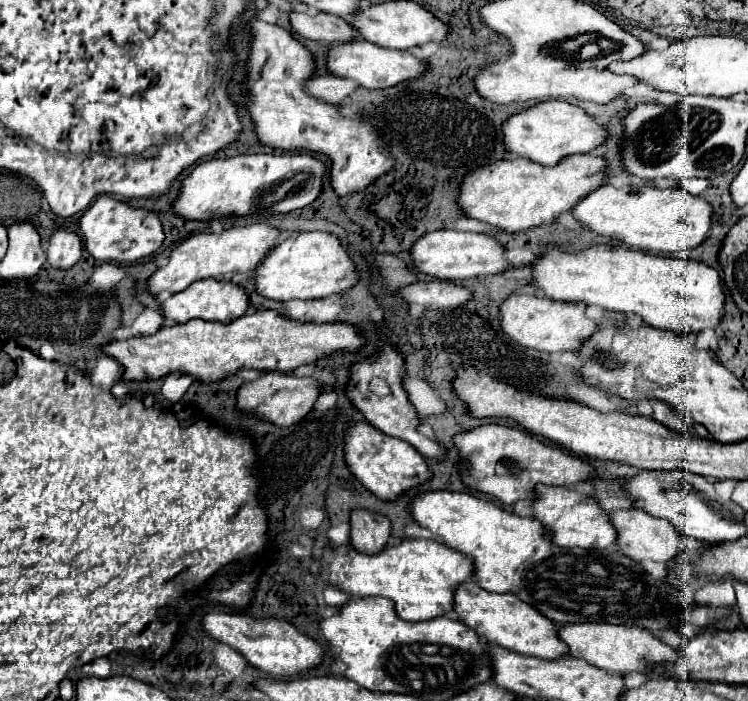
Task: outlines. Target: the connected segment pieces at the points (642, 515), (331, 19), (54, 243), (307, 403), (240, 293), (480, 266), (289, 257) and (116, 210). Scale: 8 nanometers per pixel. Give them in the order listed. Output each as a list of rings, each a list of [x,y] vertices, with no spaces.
[[[630,509],[630,511],[610,511],[610,519],[618,531],[618,543],[616,547],[628,555],[630,559],[642,563],[642,561],[656,561],[656,563],[672,563],[682,551],[684,551],[684,539],[680,537],[678,531],[666,521],[648,515],[646,511],[640,509]]]
[[[296,9],[292,11],[290,21],[292,27],[306,39],[324,43],[348,43],[352,39],[358,39],[358,31],[338,15]]]
[[[58,229],[50,237],[48,263],[58,269],[70,269],[82,257],[82,237],[70,229]]]
[[[268,371],[268,373],[262,373],[262,377],[258,377],[256,381],[244,383],[240,387],[238,407],[244,411],[258,413],[262,419],[270,421],[276,427],[290,427],[292,423],[300,421],[314,409],[314,403],[320,397],[320,393],[322,393],[322,385],[316,379],[292,377],[292,375]]]
[[[200,279],[198,283],[192,283],[186,291],[174,293],[170,299],[162,303],[162,311],[168,323],[186,323],[190,319],[230,323],[232,319],[242,317],[248,307],[250,307],[250,297],[246,295],[242,285],[234,285],[230,281],[216,281],[216,279]]]
[[[434,231],[424,235],[416,241],[412,247],[412,259],[418,267],[418,271],[426,275],[434,275],[438,279],[450,279],[450,281],[464,281],[474,277],[486,277],[486,275],[498,275],[510,269],[512,265],[504,257],[504,247],[498,239],[468,231]]]
[[[300,233],[296,239],[284,239],[276,249],[260,263],[254,281],[256,291],[268,299],[322,299],[338,295],[358,283],[356,263],[350,259],[340,239],[332,233]]]
[[[108,195],[98,197],[96,203],[86,209],[86,213],[80,219],[80,231],[86,249],[94,259],[106,263],[118,263],[118,265],[136,263],[152,255],[154,251],[158,251],[158,247],[164,241],[164,231],[156,213],[146,209],[134,209]]]

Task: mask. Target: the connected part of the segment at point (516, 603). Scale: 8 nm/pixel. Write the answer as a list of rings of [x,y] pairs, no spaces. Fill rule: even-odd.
[[[466,581],[458,586],[456,591],[456,605],[454,605],[458,619],[464,621],[468,627],[472,627],[482,639],[502,645],[504,649],[510,649],[514,653],[538,657],[538,659],[560,659],[568,655],[566,643],[560,641],[556,625],[546,619],[540,611],[530,607],[528,603],[520,601],[514,595],[494,595],[482,587],[478,587],[474,581]]]

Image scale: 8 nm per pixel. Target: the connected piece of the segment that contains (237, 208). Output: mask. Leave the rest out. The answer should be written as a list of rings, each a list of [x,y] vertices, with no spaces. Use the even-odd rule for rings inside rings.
[[[270,153],[208,159],[196,165],[184,179],[174,211],[192,221],[212,221],[228,215],[250,215],[256,211],[276,215],[290,213],[310,205],[322,193],[324,173],[326,165],[310,153]]]

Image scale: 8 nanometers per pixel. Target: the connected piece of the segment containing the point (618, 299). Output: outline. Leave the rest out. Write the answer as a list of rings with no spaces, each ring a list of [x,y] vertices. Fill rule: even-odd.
[[[596,245],[578,253],[548,247],[542,257],[532,263],[532,271],[534,285],[544,297],[582,301],[606,311],[640,315],[646,325],[680,335],[700,333],[706,327],[716,329],[724,317],[726,295],[718,271],[694,259],[662,257],[610,245]]]

